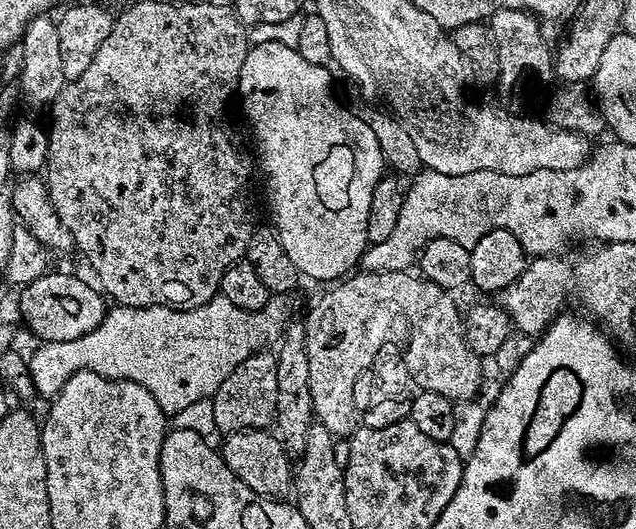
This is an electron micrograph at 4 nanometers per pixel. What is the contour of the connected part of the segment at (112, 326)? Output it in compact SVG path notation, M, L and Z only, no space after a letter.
M282 293L267 298L261 311L243 311L232 305L225 297L215 297L211 303L202 307L123 307L114 305L107 310L106 318L96 329L87 335L76 337L72 341L46 343L34 355L32 378L37 394L51 394L50 383L61 385L66 378L75 375L77 371L95 371L108 375L111 379L127 379L136 381L136 385L144 385L152 397L167 413L181 413L201 399L209 399L218 390L219 385L230 376L245 361L265 345L269 339L274 339L286 327L286 318L290 315L290 307L286 304L287 296Z

